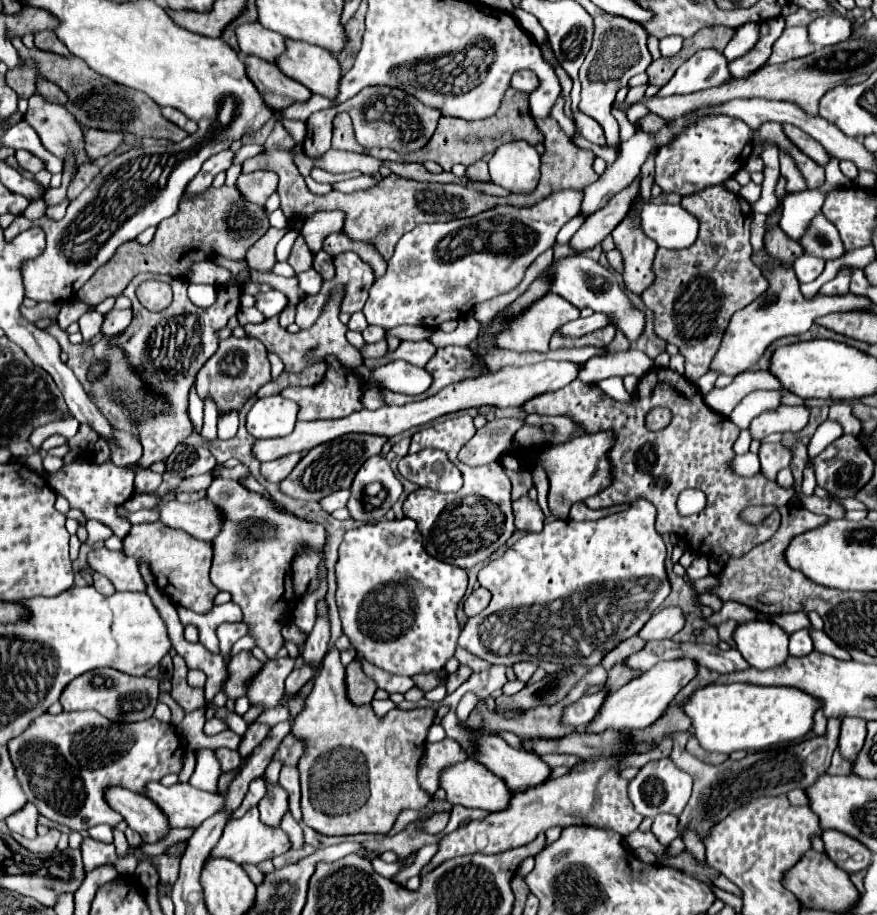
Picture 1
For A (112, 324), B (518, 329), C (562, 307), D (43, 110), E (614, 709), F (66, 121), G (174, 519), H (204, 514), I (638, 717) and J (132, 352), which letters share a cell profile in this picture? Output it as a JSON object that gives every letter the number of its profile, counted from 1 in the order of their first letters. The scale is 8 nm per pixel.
{"A":1,"B":2,"C":2,"D":3,"E":4,"F":3,"G":5,"H":5,"I":4,"J":6}

